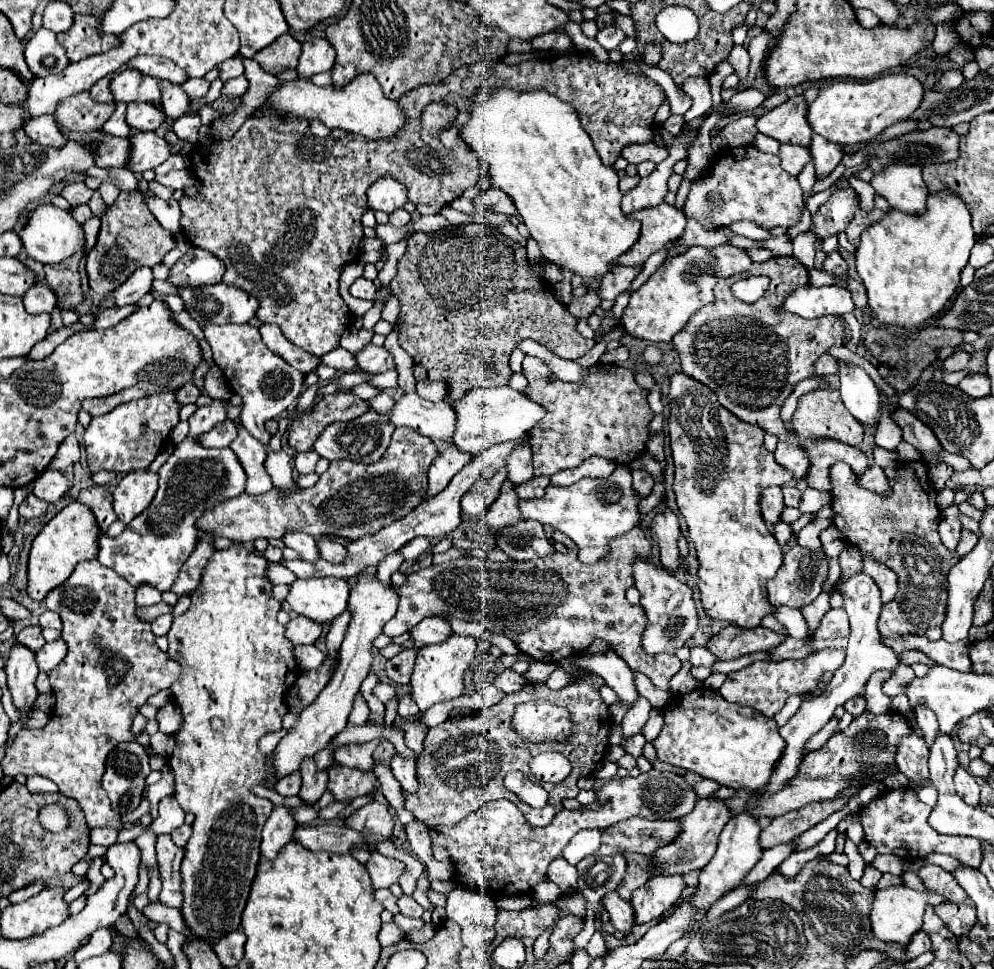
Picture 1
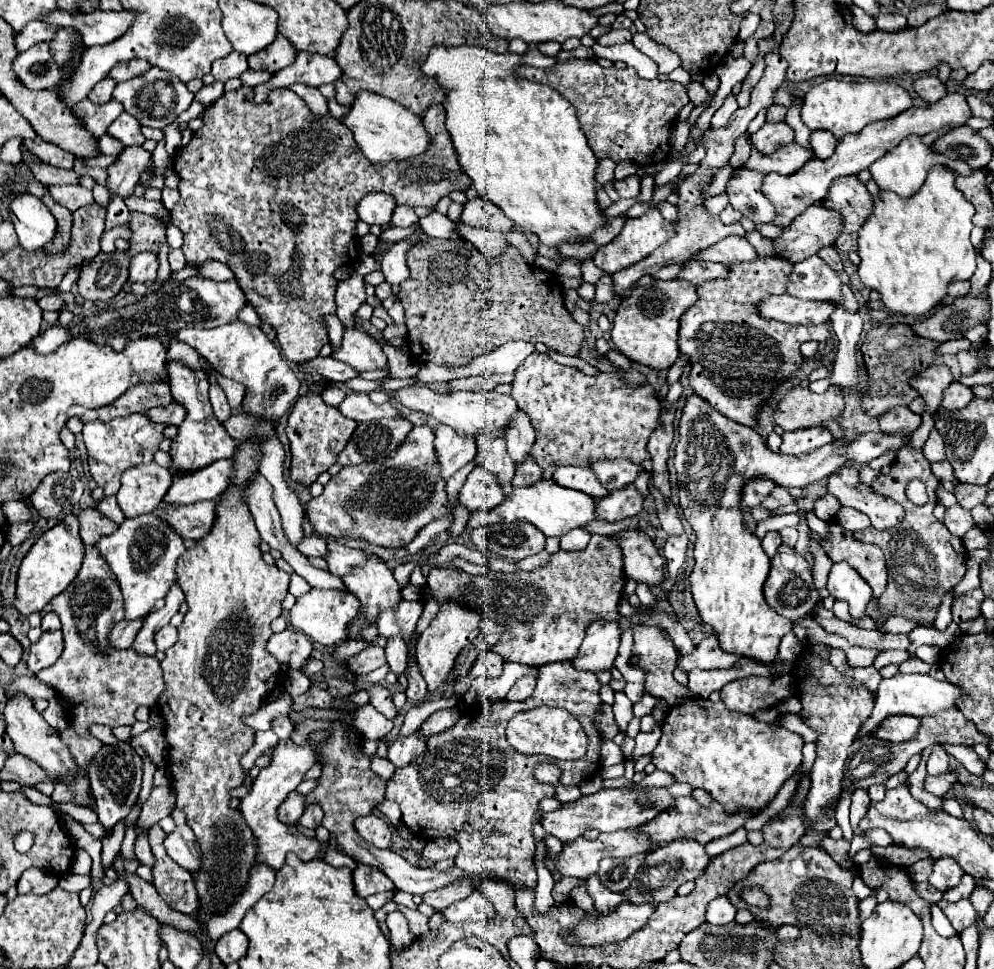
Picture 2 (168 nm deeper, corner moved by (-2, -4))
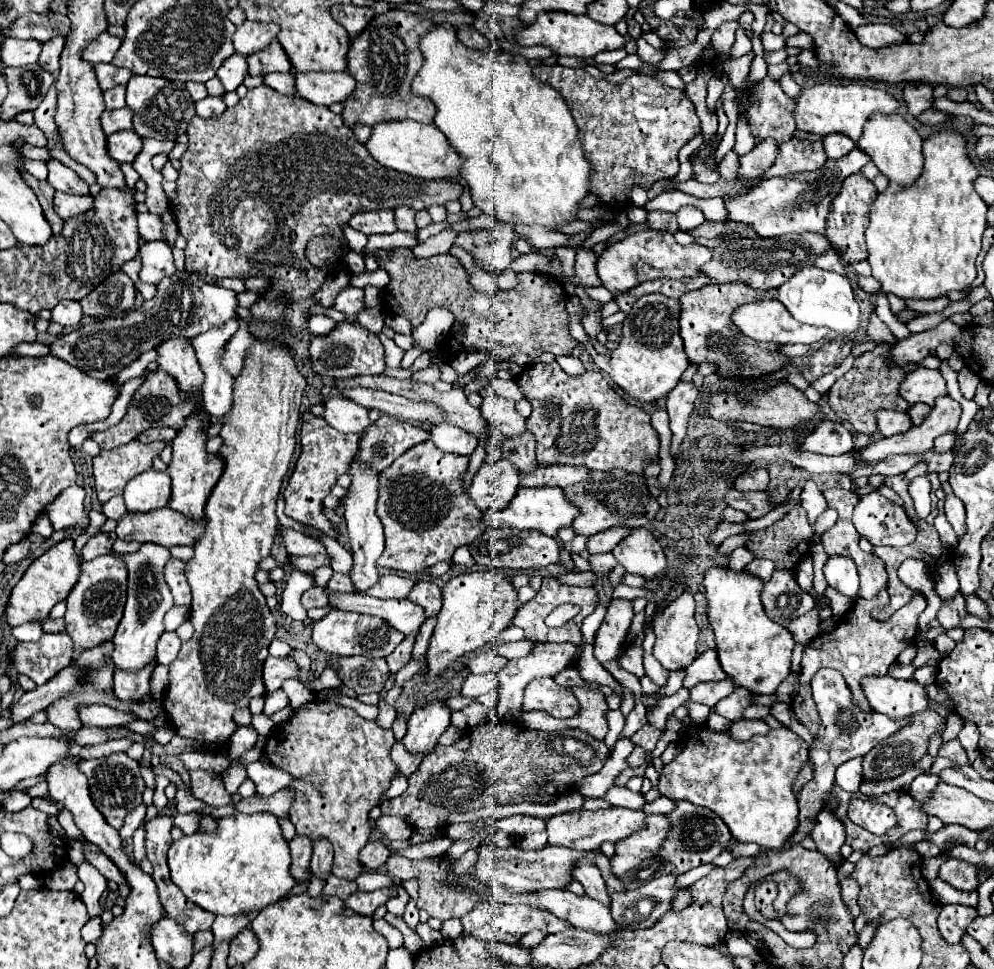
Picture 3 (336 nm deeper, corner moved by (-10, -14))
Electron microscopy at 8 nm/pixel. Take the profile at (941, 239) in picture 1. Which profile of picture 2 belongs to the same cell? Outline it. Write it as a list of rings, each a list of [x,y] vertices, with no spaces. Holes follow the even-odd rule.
[[[943,167],[931,169],[927,181],[919,189],[919,193],[913,195],[911,199],[901,199],[895,193],[881,191],[881,195],[875,197],[873,215],[859,229],[857,253],[861,257],[859,263],[861,281],[881,295],[881,301],[887,311],[913,317],[923,317],[931,313],[935,307],[941,305],[943,297],[947,295],[949,283],[969,279],[975,271],[975,249],[969,241],[973,229],[971,223],[973,215],[975,207],[953,185],[953,173],[945,171]]]

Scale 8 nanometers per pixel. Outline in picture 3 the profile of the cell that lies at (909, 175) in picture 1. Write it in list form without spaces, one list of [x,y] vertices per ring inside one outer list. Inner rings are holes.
[[[873,111],[857,141],[857,149],[865,151],[865,155],[879,167],[879,171],[883,175],[887,175],[887,179],[907,187],[923,171],[921,143],[923,143],[923,139],[901,115],[883,115],[881,111]]]

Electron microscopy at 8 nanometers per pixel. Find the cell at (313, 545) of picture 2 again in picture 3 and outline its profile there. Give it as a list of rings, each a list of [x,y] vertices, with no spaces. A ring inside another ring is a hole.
[[[279,525],[277,533],[281,535],[281,541],[283,541],[287,553],[291,553],[291,555],[317,555],[317,553],[325,555],[325,547],[321,543],[317,543],[315,539],[303,535],[301,531]]]

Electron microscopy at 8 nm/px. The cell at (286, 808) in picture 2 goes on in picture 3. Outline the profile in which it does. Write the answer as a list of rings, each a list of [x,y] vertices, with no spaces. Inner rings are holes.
[[[295,835],[295,839],[289,843],[291,849],[291,877],[297,883],[305,883],[309,879],[309,861],[311,861],[311,839],[305,839],[301,835]]]

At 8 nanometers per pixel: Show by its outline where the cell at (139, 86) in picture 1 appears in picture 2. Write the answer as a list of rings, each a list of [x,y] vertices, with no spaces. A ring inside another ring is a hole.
[[[153,67],[143,77],[135,77],[135,79],[117,83],[117,87],[113,91],[113,99],[123,103],[125,111],[131,113],[133,117],[137,117],[141,121],[141,125],[165,129],[165,125],[175,121],[177,115],[183,113],[191,105],[193,93],[185,87],[185,83],[177,81],[177,77],[173,77],[173,73],[165,73],[163,69]]]

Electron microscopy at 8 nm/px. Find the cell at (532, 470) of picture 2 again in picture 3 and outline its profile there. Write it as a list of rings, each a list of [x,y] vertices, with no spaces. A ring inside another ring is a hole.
[[[527,431],[519,437],[505,437],[501,453],[505,459],[515,463],[519,471],[533,471],[537,469],[537,459],[535,459],[535,439]]]

